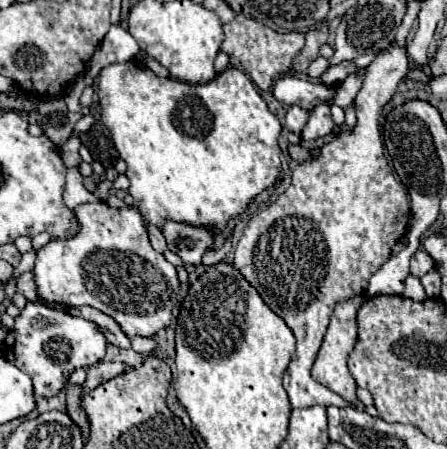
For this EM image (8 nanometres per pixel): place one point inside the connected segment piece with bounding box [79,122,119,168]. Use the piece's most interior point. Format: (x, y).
(98, 140)

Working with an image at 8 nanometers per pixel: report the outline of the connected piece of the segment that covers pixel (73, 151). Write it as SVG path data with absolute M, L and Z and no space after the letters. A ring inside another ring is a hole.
M69 138L67 140L67 144L61 148L61 154L63 154L63 160L65 160L65 166L67 168L77 168L79 164L79 152L77 152L77 148L79 148L79 140L77 138Z

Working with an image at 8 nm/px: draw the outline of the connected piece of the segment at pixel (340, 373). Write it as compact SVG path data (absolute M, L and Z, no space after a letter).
M353 296L349 300L343 300L343 302L337 302L335 308L333 308L333 316L331 316L331 322L329 322L329 328L327 328L327 334L323 338L323 344L321 344L321 350L315 358L315 364L311 368L311 376L327 386L329 390L333 390L335 394L347 398L347 400L357 400L355 396L355 390L357 390L357 384L353 380L353 376L349 374L347 370L347 358L353 350L353 344L355 344L355 336L357 336L357 326L355 326L355 314L359 310L359 306L365 302L365 296Z

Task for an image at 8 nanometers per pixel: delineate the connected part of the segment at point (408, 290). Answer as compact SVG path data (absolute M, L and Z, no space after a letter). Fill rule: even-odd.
M407 276L403 296L405 296L405 298L411 298L411 300L415 300L415 302L425 302L425 300L427 300L425 290L423 290L419 278L415 278L415 276Z

